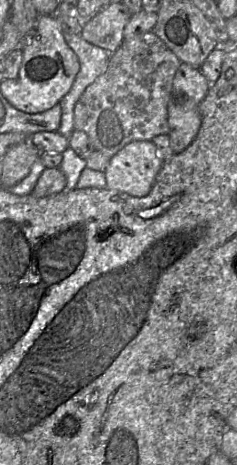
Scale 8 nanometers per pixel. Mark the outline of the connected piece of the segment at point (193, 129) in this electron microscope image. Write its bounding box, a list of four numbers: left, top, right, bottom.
[167,62,208,154]

